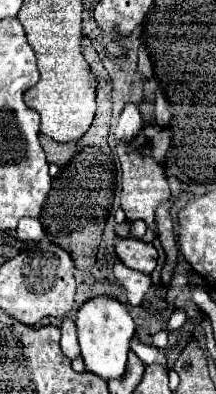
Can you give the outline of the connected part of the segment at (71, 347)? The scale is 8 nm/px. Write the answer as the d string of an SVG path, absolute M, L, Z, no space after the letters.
M68 317L62 319L60 331L62 331L62 339L60 339L62 353L64 353L68 359L78 357L78 355L80 355L80 347L78 347L78 341L76 341L76 327L74 327L74 321L68 319Z

